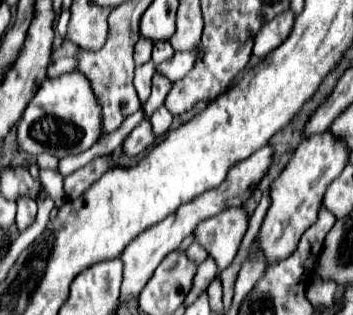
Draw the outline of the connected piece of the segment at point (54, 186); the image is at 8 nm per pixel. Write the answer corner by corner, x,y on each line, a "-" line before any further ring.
41,169
39,181
45,185
49,197
55,201
55,207
61,207
65,203
65,199
63,199
65,197
65,193
63,193
63,177
57,171

